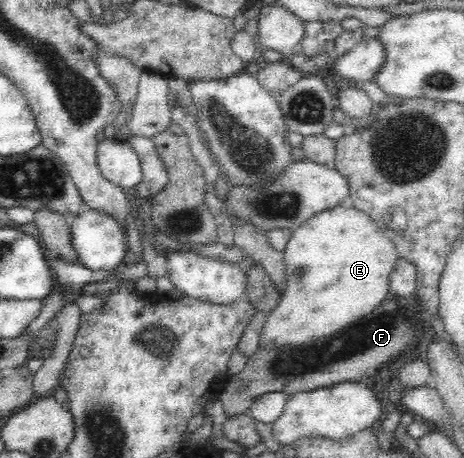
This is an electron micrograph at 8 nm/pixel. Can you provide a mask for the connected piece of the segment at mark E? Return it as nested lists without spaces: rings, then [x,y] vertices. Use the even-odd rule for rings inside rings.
[[[344,203],[339,206],[333,206],[333,208],[327,208],[314,214],[311,218],[307,218],[299,228],[296,228],[291,232],[291,238],[287,240],[284,250],[284,264],[285,264],[285,278],[286,289],[280,298],[279,304],[268,314],[266,314],[266,320],[262,326],[261,332],[258,335],[258,346],[272,351],[273,349],[280,349],[284,346],[299,346],[305,343],[312,343],[314,340],[335,334],[338,330],[346,327],[355,319],[369,314],[377,305],[381,304],[383,300],[388,296],[388,280],[390,273],[394,270],[396,263],[400,260],[400,256],[394,247],[393,241],[381,234],[381,229],[371,220],[371,217],[365,212],[357,210],[357,208],[351,206],[351,204]]]

